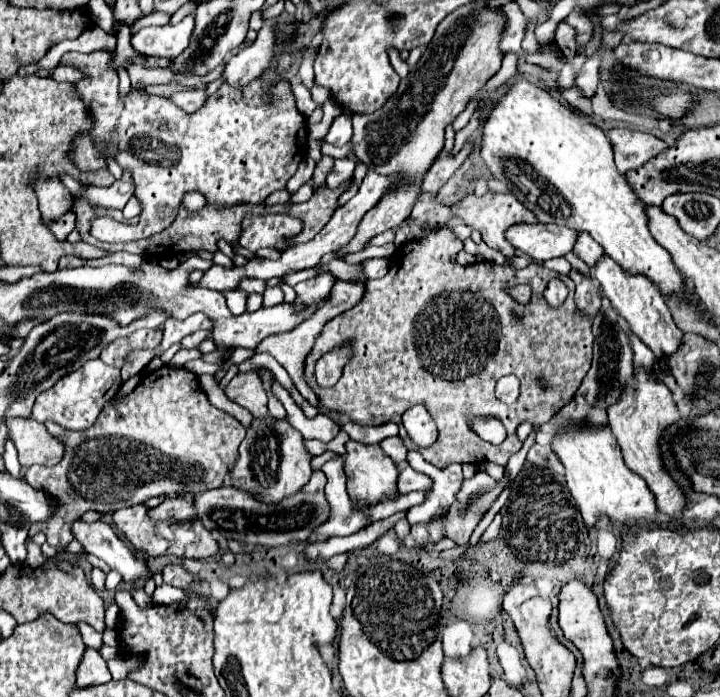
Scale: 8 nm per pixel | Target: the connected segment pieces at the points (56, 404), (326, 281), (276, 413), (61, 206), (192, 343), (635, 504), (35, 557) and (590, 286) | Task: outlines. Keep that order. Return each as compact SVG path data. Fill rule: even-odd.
M99 358L85 362L79 370L63 376L55 386L41 392L33 406L33 420L53 420L65 430L87 430L94 424L105 403L113 398L113 392L117 392L119 380L119 368L111 368Z
M323 272L323 274L317 274L315 278L311 280L305 280L305 282L299 282L295 286L295 292L297 292L297 302L301 304L311 304L311 302L319 302L321 298L325 298L331 288L335 286L337 278L331 274L331 272Z
M267 386L267 392L269 392L269 414L271 414L273 418L277 418L277 420L283 420L283 418L285 418L285 408L283 408L281 402L271 394L269 386Z
M37 178L33 184L37 186L35 190L37 190L37 196L39 196L39 210L41 210L41 214L47 222L57 220L63 212L71 210L73 196L63 184L59 184L55 180L47 182L47 180L41 180L41 178ZM67 202L71 202L71 206Z
M205 330L205 332L195 332L193 336L187 336L187 338L183 338L183 348L197 348L207 336L211 334L211 330Z
M569 428L565 434L555 436L551 446L565 466L567 488L575 498L587 528L595 528L603 516L613 524L657 524L655 496L647 488L645 480L625 466L621 450L609 428Z
M29 540L29 554L27 554L27 564L31 566L31 568L37 568L37 566L41 566L43 562L45 562L45 556L43 556L43 552L41 552L41 548L39 546L35 546L31 540Z
M571 270L571 280L577 284L577 290L575 290L575 306L577 310L587 316L587 318L595 318L595 314L599 312L601 308L601 298L597 294L597 286L593 284L591 278L579 274L577 270Z

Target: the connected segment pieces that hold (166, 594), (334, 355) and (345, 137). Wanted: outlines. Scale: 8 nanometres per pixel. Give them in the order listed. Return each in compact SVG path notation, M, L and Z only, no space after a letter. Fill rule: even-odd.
M169 584L157 586L155 592L157 592L157 594L153 596L153 602L155 602L155 604L163 606L163 604L169 604L169 602L171 602L171 586L169 586Z
M347 346L343 348L337 348L329 354L325 354L323 358L317 360L317 366L315 366L315 378L317 378L317 384L323 386L323 388L329 388L329 386L335 386L339 376L341 376L341 370L345 366L345 362L349 360L351 352Z
M339 114L333 120L333 124L331 124L331 128L329 128L327 136L325 136L325 142L333 144L333 146L345 146L351 140L351 136L353 136L351 116L349 114Z

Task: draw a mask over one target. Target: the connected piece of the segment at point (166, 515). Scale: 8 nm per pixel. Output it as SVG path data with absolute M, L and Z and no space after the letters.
M181 497L166 499L157 508L151 508L147 512L147 516L151 520L169 520L169 518L191 520L193 518L193 508L190 505L190 500L188 501Z

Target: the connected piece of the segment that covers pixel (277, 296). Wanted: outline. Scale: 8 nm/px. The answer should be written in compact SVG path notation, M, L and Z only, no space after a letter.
M275 286L275 288L265 288L265 292L263 292L263 306L275 306L275 304L279 304L279 302L283 302L283 292L281 292L281 288L279 288L279 286Z

